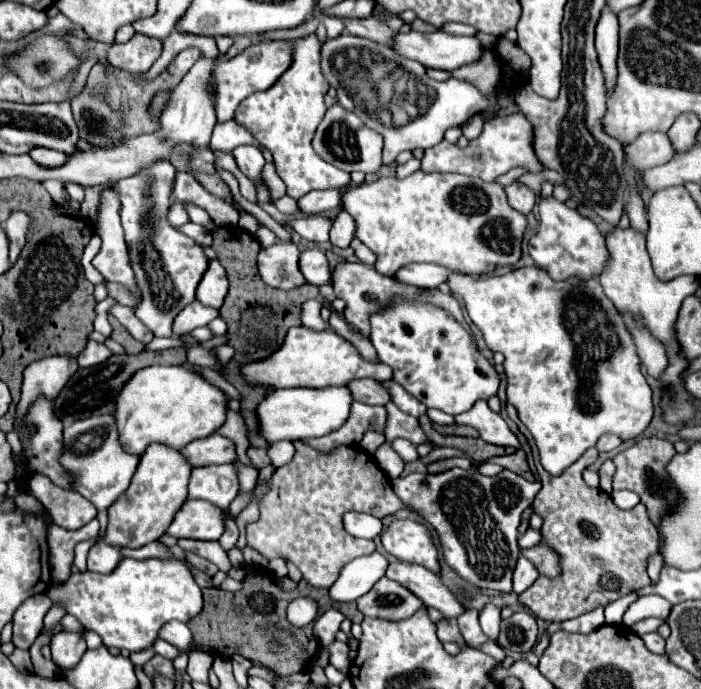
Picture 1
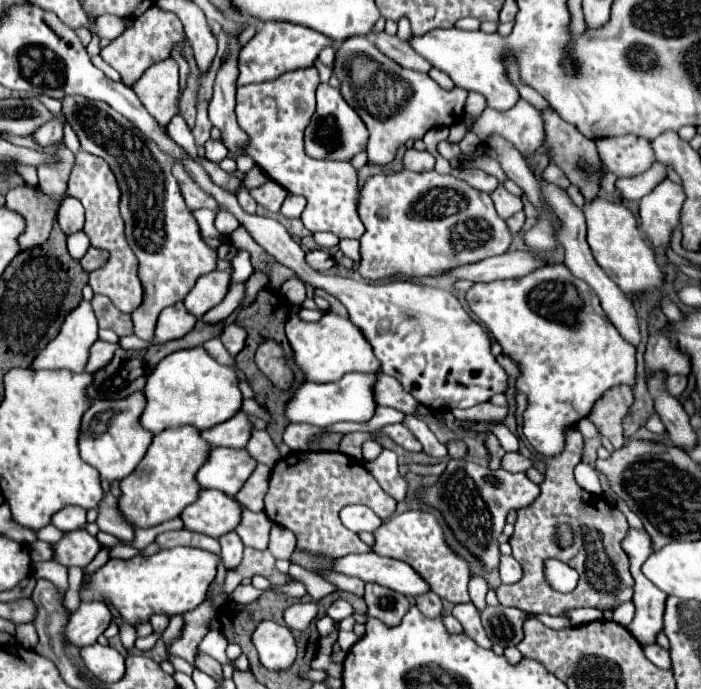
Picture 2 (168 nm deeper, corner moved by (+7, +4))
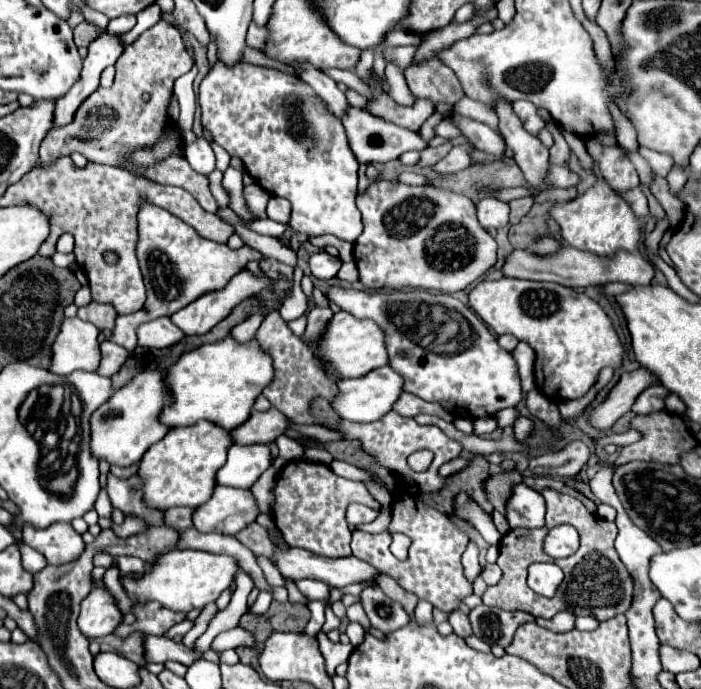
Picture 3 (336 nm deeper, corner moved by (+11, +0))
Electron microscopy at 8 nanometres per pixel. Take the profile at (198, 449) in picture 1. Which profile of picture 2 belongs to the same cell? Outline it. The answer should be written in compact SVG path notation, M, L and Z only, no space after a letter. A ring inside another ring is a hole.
M237 412L223 424L217 424L203 432L203 438L211 444L211 448L227 446L227 448L245 448L251 436L253 424L245 412Z

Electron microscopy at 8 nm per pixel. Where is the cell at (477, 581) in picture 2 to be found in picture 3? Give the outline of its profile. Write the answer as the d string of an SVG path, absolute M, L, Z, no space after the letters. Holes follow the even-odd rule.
M469 542L467 550L463 552L463 568L465 568L465 578L473 584L475 578L479 578L481 574L481 566L479 566L479 560L477 560L477 546L473 542Z

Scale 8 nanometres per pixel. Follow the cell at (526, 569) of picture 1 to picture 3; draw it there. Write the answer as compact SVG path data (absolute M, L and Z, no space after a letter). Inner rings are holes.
M487 564L481 572L481 578L489 584L489 586L495 586L499 580L501 580L501 568L497 564Z

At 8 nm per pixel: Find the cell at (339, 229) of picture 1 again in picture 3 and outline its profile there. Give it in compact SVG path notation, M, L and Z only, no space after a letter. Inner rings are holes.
M217 62L201 82L199 104L203 110L201 126L211 132L213 140L223 146L229 156L241 158L251 178L269 194L287 198L291 202L289 226L295 232L309 238L333 234L345 242L355 242L363 230L361 212L355 206L359 162L349 150L343 124L327 112L325 104L315 96L309 84L275 68L247 62L239 62L233 68L227 68Z

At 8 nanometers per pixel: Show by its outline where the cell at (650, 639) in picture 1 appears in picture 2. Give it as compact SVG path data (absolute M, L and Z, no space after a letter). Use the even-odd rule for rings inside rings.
M657 644L647 646L647 648L643 648L643 650L645 650L645 656L647 656L655 666L659 666L659 668L663 668L663 670L671 670L671 658L669 658L669 652L667 652L667 650L659 648Z

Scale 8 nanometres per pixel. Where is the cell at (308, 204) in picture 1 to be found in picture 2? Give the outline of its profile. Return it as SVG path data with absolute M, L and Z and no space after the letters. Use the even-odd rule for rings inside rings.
M289 194L283 200L283 204L281 204L281 214L287 216L287 218L299 218L301 212L303 212L303 208L305 208L305 198Z

